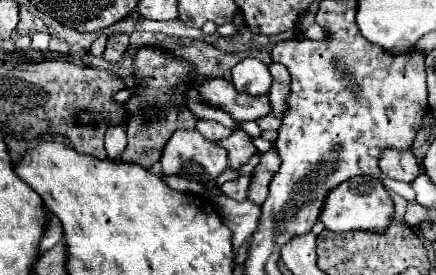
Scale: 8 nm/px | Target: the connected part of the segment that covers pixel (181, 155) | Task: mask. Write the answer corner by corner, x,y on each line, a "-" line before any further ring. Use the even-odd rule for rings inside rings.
176,130
160,158
164,174
178,174
194,180
210,180
228,168
226,150
206,138
198,130

